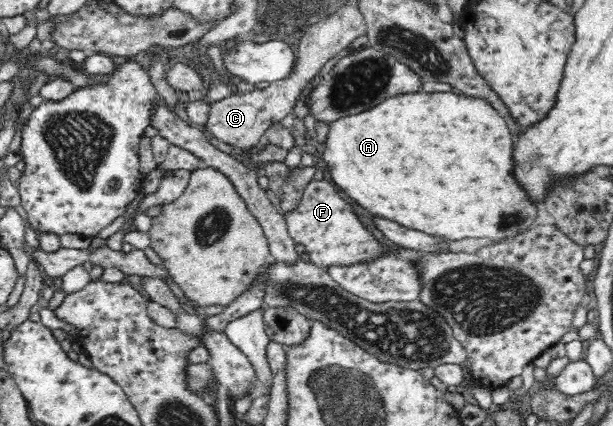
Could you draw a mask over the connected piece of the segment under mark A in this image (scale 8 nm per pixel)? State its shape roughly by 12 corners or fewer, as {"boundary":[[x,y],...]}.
{"boundary":[[387,98],[329,125],[359,206],[445,240],[505,240],[537,206],[486,100]]}

